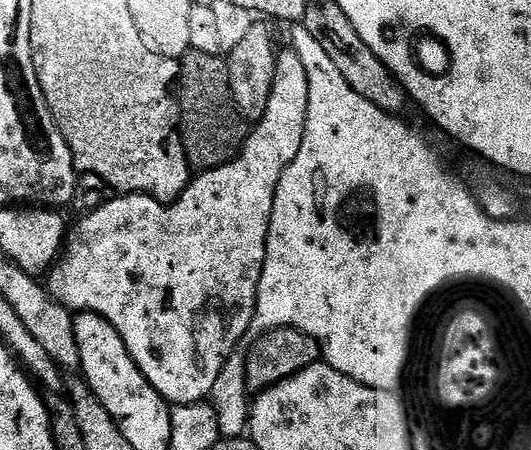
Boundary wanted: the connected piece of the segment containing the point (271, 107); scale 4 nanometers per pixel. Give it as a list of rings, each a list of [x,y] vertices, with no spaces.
[[[295,50],[287,51],[281,51],[277,55],[274,86],[270,90],[270,103],[266,106],[266,114],[262,114],[262,118],[255,121],[254,127],[249,131],[248,141],[245,142],[244,149],[240,151],[239,156],[232,163],[209,172],[199,173],[189,183],[188,189],[170,204],[163,205],[152,196],[141,196],[139,194],[120,194],[115,197],[117,200],[105,199],[99,208],[91,209],[87,213],[88,217],[77,226],[76,232],[69,234],[68,249],[64,252],[64,261],[61,262],[60,268],[54,269],[49,274],[48,280],[46,279],[48,291],[65,308],[75,310],[77,313],[93,312],[109,320],[114,326],[114,330],[118,330],[122,342],[126,342],[126,350],[130,350],[130,358],[134,358],[138,370],[142,370],[142,374],[148,379],[150,386],[154,386],[156,393],[172,406],[201,403],[205,398],[211,397],[214,382],[218,382],[218,374],[221,369],[216,366],[212,368],[210,353],[200,352],[200,328],[204,328],[206,335],[212,336],[214,343],[220,344],[224,340],[225,346],[232,348],[244,335],[249,335],[252,327],[256,299],[258,298],[258,286],[266,262],[266,242],[268,241],[276,187],[284,169],[292,165],[298,150],[302,150],[302,138],[306,134],[306,114],[308,113],[310,86],[306,82],[306,69],[302,66],[302,58],[298,58]]]

